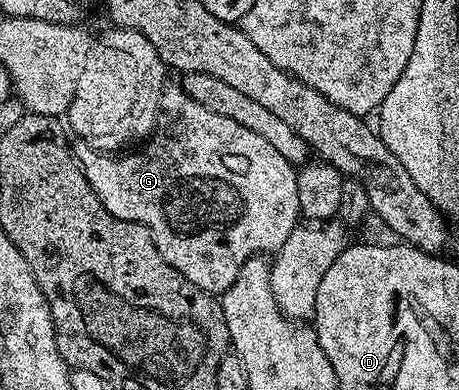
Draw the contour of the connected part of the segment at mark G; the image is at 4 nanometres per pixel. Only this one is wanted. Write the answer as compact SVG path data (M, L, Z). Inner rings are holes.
M165 85L161 92L160 111L156 117L155 129L143 143L144 150L138 151L137 154L128 152L123 156L117 156L115 153L100 153L85 144L78 146L74 150L76 161L80 163L90 188L94 188L98 200L106 208L106 212L110 212L110 216L114 216L118 220L130 220L147 228L158 252L166 260L166 264L170 264L175 270L182 272L182 276L186 276L186 280L190 280L190 284L202 288L207 294L223 295L224 291L230 288L230 284L234 284L234 280L239 276L242 264L246 264L246 260L257 256L275 255L276 251L282 248L282 244L286 244L286 236L290 236L290 232L301 221L298 180L296 179L297 167L288 162L286 156L282 156L282 152L277 152L274 144L262 140L262 136L258 136L258 132L250 132L250 128L238 124L238 120L230 120L230 116L220 116L218 112L210 112L210 108L198 104L198 100L194 100L184 91L183 85Z

